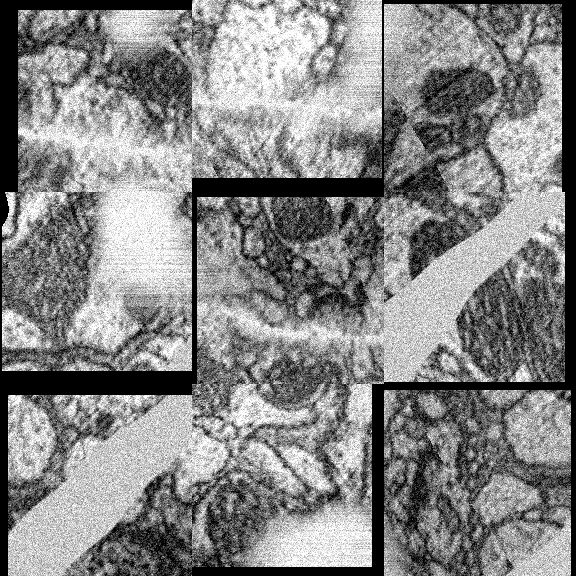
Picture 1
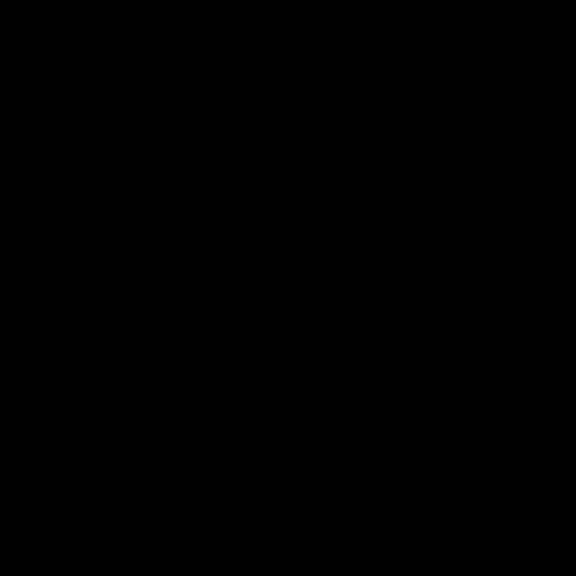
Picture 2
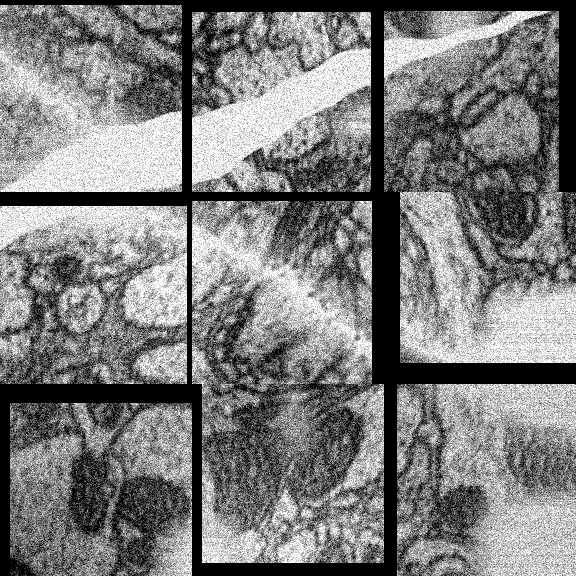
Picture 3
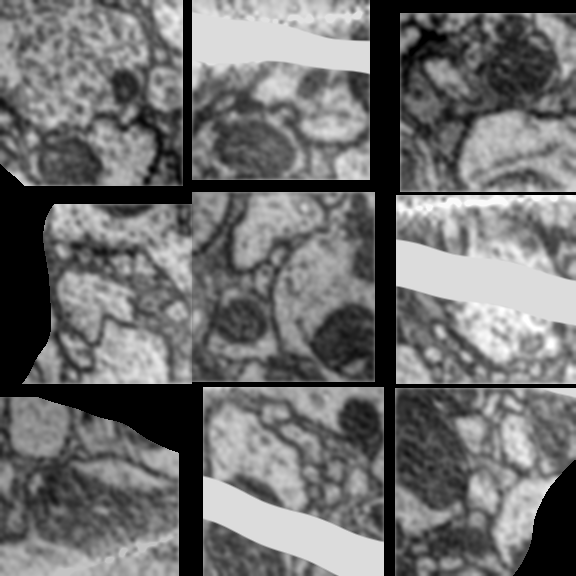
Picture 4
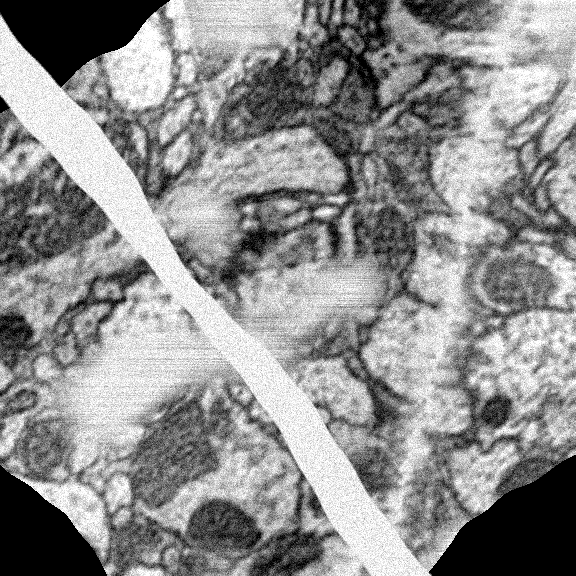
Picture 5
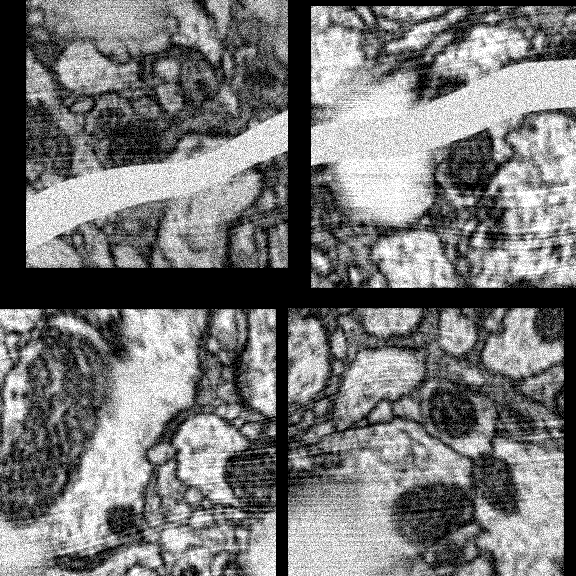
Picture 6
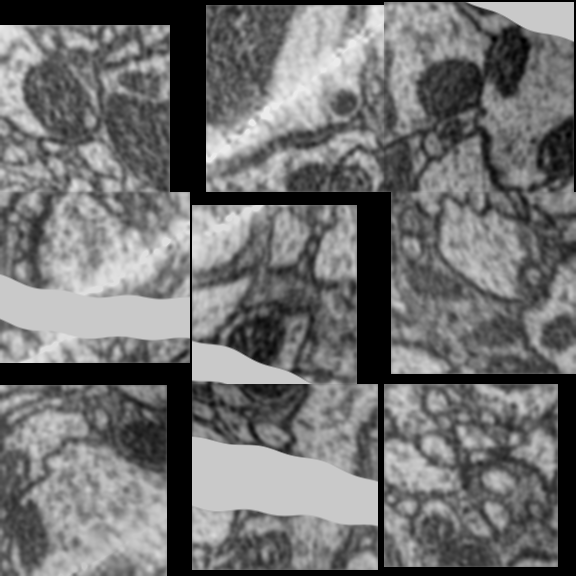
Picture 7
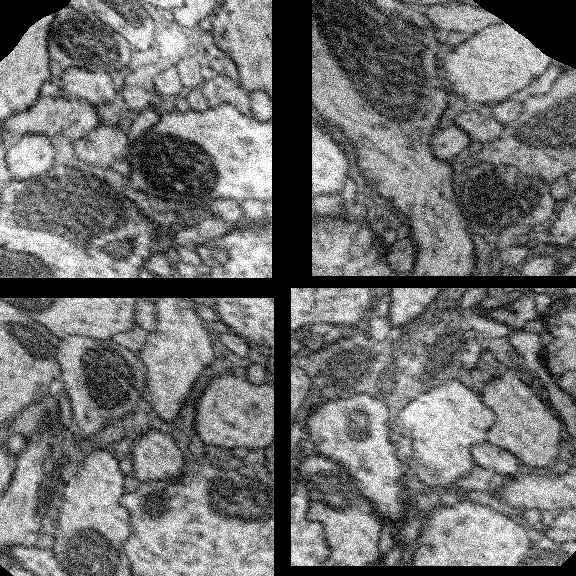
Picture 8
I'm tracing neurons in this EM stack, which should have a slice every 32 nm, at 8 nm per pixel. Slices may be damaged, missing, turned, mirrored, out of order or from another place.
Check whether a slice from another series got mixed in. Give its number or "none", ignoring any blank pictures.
none

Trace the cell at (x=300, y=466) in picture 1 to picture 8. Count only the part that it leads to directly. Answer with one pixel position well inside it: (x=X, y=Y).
(x=447, y=144)

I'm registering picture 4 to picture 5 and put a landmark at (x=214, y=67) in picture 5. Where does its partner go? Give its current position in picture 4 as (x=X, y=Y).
(x=571, y=17)

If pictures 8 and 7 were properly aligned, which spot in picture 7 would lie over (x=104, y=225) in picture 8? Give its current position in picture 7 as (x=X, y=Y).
(x=136, y=110)

